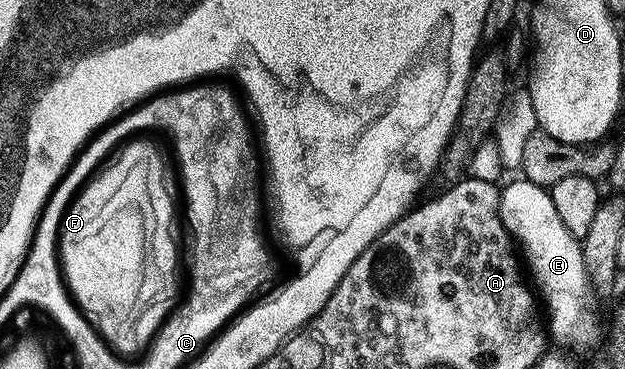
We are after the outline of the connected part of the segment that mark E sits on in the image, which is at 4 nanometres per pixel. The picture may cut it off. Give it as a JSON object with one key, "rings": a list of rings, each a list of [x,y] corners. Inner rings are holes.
{"rings":[[[526,179],[511,182],[500,192],[499,214],[503,226],[520,245],[530,276],[544,303],[550,336],[565,345],[591,345],[601,329],[593,317],[590,277],[580,240],[565,227],[550,192]],[[527,259],[527,261],[526,261]],[[543,295],[543,297],[542,297]]]}

